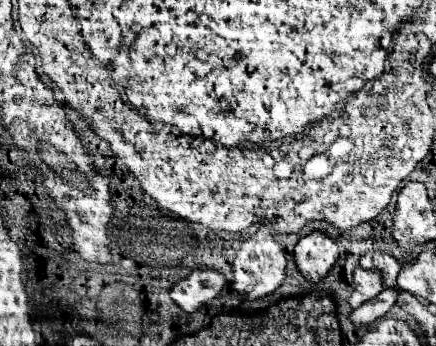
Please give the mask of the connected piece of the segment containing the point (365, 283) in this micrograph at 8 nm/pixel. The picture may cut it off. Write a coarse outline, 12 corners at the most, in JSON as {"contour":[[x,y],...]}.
{"contour":[[356,266],[348,302],[358,308],[384,290],[382,272]]}

